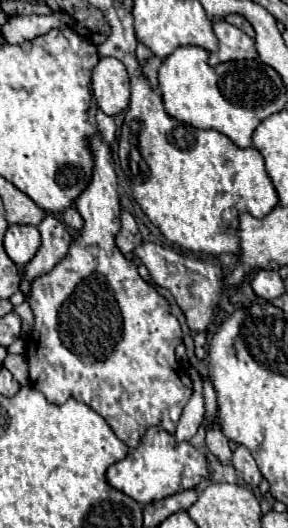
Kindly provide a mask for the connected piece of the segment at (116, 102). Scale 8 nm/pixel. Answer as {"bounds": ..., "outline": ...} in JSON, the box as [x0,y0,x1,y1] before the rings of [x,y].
{"bounds":[93,57,131,117],"outline":[[[101,57],[93,69],[93,95],[105,115],[115,117],[129,105],[131,87],[125,65],[115,57]]]}

